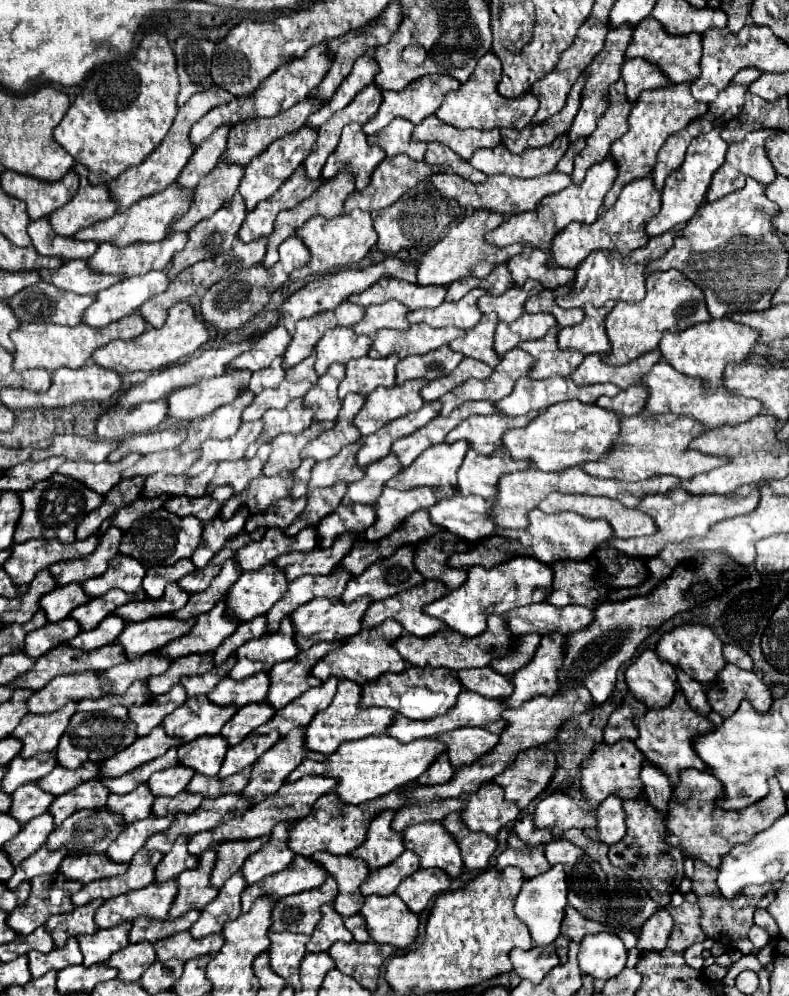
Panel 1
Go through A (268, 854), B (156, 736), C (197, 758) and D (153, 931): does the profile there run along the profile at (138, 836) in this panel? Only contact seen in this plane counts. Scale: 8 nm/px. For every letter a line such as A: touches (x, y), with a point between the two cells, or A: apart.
A: apart
B: apart
C: apart
D: apart

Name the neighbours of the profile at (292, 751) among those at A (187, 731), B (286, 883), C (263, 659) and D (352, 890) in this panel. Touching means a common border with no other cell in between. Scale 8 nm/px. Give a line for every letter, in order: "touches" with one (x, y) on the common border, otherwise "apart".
A: apart
B: apart
C: apart
D: apart

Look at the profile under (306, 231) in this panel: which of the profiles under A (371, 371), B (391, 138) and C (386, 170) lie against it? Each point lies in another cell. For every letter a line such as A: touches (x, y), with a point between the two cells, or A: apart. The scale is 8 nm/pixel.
A: apart
B: apart
C: touches (360, 209)

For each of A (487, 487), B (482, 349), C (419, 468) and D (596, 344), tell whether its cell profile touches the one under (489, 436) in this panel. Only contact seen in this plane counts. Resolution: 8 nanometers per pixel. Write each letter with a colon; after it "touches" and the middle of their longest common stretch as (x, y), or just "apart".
A: touches (485, 453)
B: apart
C: touches (461, 439)
D: apart

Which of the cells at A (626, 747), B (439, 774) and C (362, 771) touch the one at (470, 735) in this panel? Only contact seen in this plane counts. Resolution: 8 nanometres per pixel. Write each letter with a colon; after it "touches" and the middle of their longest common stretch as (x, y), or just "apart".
A: apart
B: touches (449, 761)
C: touches (442, 743)

